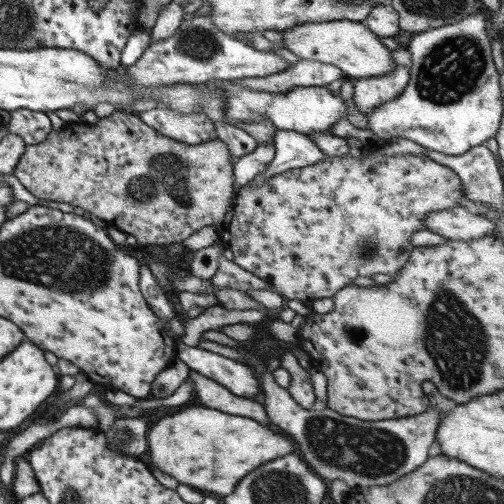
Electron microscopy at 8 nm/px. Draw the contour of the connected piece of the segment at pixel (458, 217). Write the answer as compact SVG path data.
M455 206L438 212L429 212L425 229L447 240L474 241L495 232L495 224L484 215L469 212L466 207Z

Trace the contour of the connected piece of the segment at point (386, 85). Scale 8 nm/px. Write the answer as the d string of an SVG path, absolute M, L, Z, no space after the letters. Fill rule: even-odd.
M398 65L390 75L354 80L354 104L362 114L370 114L382 104L398 99L409 83L409 67Z

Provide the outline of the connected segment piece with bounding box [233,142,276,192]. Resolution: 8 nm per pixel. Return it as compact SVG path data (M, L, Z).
M273 142L270 144L258 145L252 153L242 155L237 158L234 165L234 188L239 190L246 184L249 184L256 176L266 173L268 165L275 159L276 147Z

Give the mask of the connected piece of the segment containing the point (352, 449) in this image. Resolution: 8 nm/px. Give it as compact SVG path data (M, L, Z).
M273 354L265 359L267 369L260 376L260 383L267 416L282 432L290 434L296 444L296 453L324 480L343 480L354 491L359 487L393 483L426 462L436 428L442 420L442 408L404 418L376 421L344 416L327 406L305 409L292 400L287 388L280 388L280 385L274 382L272 374L281 366L281 360Z

